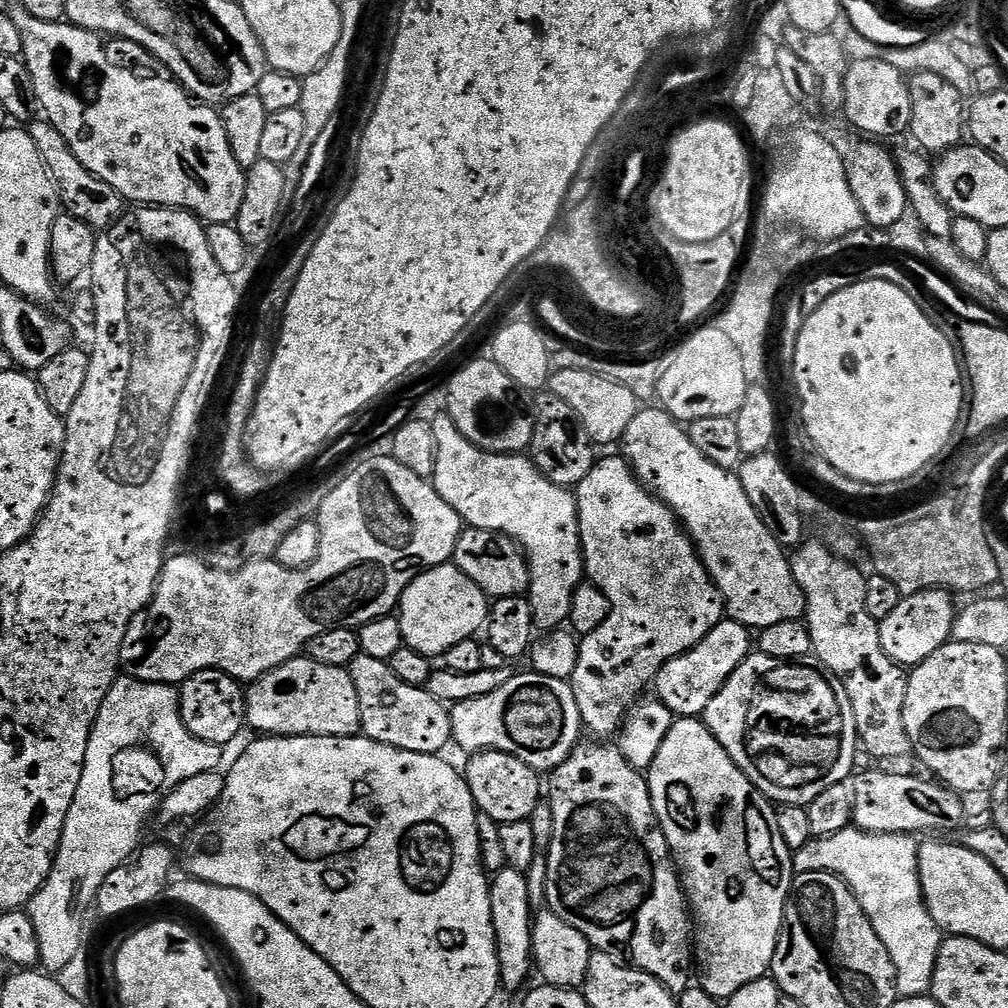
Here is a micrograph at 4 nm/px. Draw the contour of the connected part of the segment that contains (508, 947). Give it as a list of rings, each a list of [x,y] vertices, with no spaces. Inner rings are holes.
[[[504,866],[490,880],[492,925],[496,927],[496,954],[500,958],[500,983],[505,989],[522,987],[528,980],[528,971],[531,973],[534,968],[532,959],[534,908],[528,905],[528,880],[524,876],[527,875],[521,869]]]

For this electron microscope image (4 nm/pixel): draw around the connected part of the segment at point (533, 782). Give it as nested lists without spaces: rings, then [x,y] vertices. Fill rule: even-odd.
[[[477,752],[466,771],[468,789],[476,799],[477,809],[497,825],[529,819],[542,800],[542,780],[535,768],[505,752]]]

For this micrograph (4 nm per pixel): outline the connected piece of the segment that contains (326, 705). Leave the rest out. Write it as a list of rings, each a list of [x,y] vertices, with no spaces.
[[[297,658],[288,660],[275,668],[273,672],[267,672],[265,676],[261,676],[259,680],[251,681],[246,688],[246,724],[250,729],[257,728],[257,733],[267,734],[270,736],[350,736],[357,731],[356,728],[360,724],[362,713],[360,710],[360,699],[358,698],[358,690],[352,681],[352,675],[349,674],[347,668],[335,668],[334,666],[326,666],[322,662],[314,662],[307,658]]]

